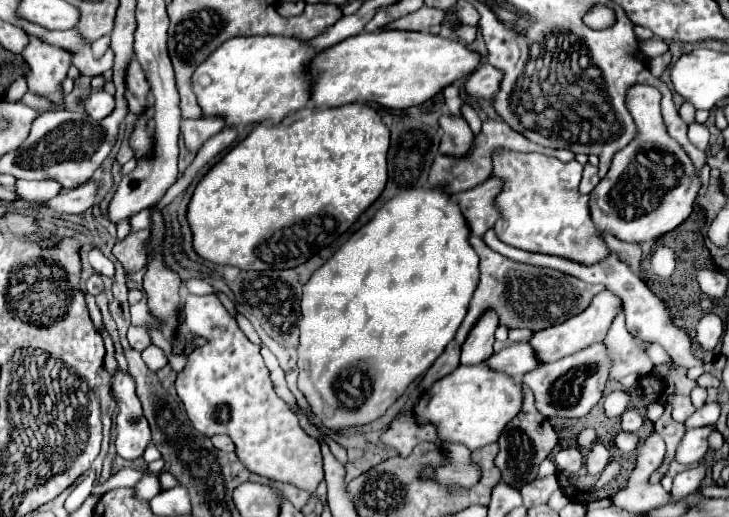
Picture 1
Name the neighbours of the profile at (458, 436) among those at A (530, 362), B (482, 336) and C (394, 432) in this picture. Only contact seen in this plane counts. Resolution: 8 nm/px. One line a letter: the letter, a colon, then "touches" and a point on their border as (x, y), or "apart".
A: touches (502, 371)
B: touches (472, 364)
C: touches (423, 424)

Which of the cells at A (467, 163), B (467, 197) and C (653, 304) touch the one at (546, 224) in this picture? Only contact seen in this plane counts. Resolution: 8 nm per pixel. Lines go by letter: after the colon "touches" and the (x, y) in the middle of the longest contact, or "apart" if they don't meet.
A: touches (528, 152)
B: touches (496, 198)
C: touches (547, 253)

